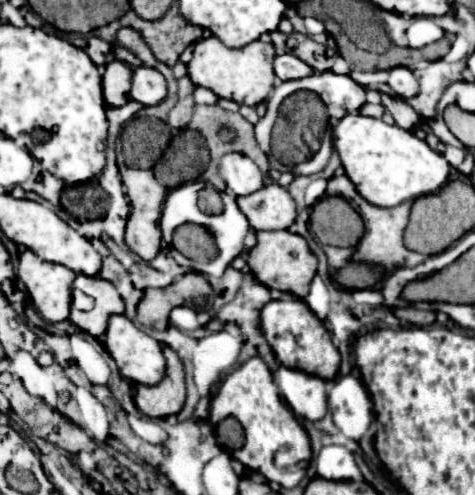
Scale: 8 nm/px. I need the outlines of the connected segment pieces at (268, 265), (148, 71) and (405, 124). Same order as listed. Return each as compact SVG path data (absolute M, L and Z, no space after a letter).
M289 230L281 232L257 232L257 246L249 252L247 264L251 266L255 278L267 288L275 288L281 292L289 292L297 298L305 298L309 292L309 284L317 272L317 258L309 250L307 242L299 234L291 234Z
M135 68L133 72L133 86L131 86L131 98L141 102L143 106L157 106L167 96L167 84L165 78L155 68Z
M381 94L381 104L385 106L387 112L391 112L391 116L395 118L395 124L409 130L413 128L415 124L421 122L421 116L399 96L387 96L387 94Z

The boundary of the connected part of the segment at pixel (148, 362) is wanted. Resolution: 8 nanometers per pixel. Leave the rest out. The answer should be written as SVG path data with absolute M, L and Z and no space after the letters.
M111 316L109 328L105 332L105 348L115 360L123 378L137 382L137 384L145 384L145 386L155 386L163 380L165 356L163 356L161 344L153 340L151 336L147 336L145 332L141 332L139 328L135 328L135 324L127 320L127 316Z

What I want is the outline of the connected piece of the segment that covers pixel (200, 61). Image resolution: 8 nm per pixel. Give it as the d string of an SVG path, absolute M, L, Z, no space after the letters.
M209 36L195 44L193 58L187 64L187 72L193 84L213 90L219 98L235 100L237 104L259 106L267 98L275 82L275 72L273 72L275 56L277 54L273 44L267 44L261 40L255 40L239 50L233 50L233 48L227 48L223 42L219 42L215 36Z

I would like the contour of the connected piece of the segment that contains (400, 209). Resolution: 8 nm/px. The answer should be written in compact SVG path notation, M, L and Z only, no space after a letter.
M333 176L329 180L329 186L327 186L327 194L329 196L343 196L353 208L357 208L357 212L363 216L365 220L365 234L363 234L363 240L357 244L355 248L355 254L347 254L347 260L339 260L339 248L329 248L329 246L323 246L327 258L329 258L329 272L331 276L335 276L339 272L339 268L343 268L345 264L349 262L363 262L363 264L371 264L371 266L383 266L385 270L393 272L395 266L417 266L425 260L423 254L417 254L417 252L411 252L403 246L403 232L407 228L407 222L409 222L409 212L411 212L411 204L413 202L403 202L395 208L379 208L379 206L373 206L369 204L353 186L353 182L347 178L347 176Z

